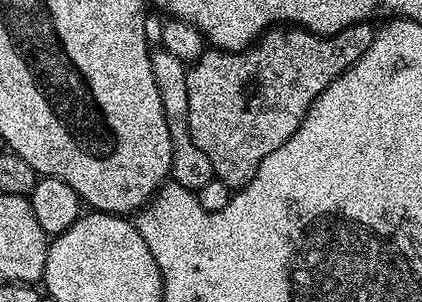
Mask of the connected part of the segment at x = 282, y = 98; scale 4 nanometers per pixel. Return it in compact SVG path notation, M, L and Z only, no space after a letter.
M368 23L351 25L328 37L299 27L273 27L247 49L205 48L203 55L187 66L186 107L190 139L194 139L196 146L206 154L206 159L210 159L213 178L226 183L226 187L233 191L248 185L258 167L262 167L262 159L266 159L270 151L282 147L282 143L298 131L314 99L318 99L318 95L322 95L338 75L366 55L373 32L373 26Z

